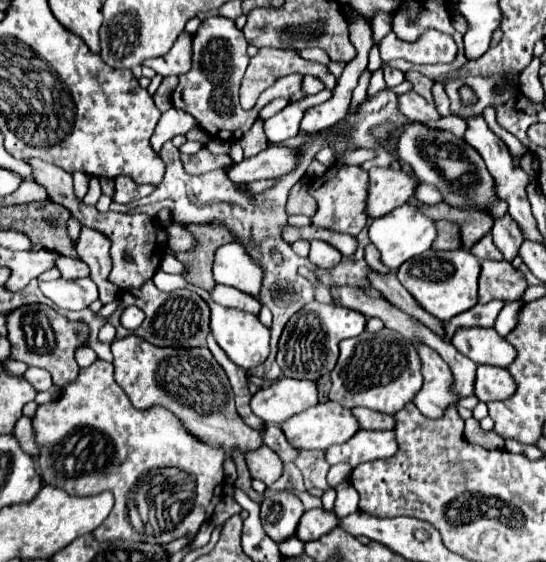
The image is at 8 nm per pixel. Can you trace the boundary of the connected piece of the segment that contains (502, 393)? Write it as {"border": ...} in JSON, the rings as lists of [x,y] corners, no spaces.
{"border":[[[479,365],[477,367],[477,381],[475,381],[475,395],[479,401],[503,401],[515,393],[515,381],[507,369]]]}

